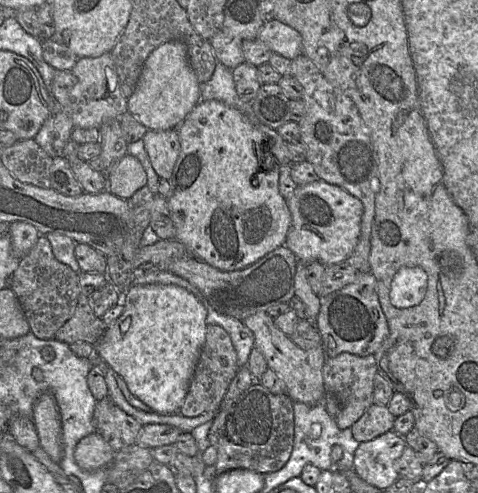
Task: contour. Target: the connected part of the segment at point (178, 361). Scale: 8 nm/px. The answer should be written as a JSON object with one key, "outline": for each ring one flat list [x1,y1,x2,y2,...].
{"outline":[[173,284,131,286,124,298,122,315,108,326,95,345,95,355,103,359,126,382,130,392,159,414,177,413,183,405,200,352,206,339,207,310,188,290]]}

